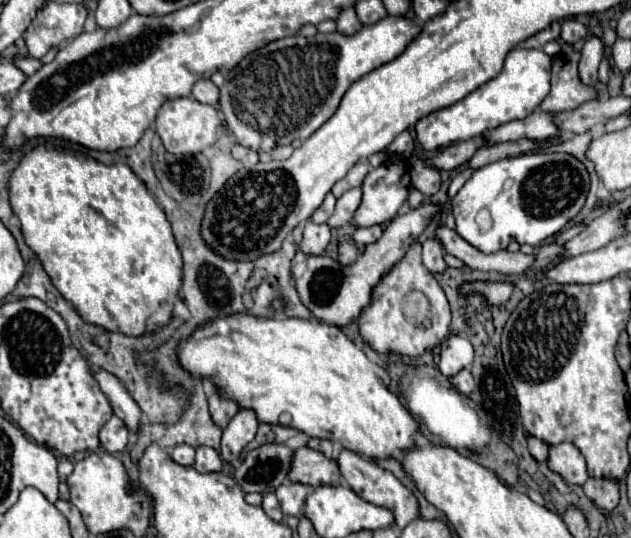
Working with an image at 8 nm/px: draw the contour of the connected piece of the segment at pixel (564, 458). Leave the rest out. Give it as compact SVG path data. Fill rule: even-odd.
M559 443L555 447L549 447L549 453L549 469L559 473L567 483L583 485L589 479L585 457L573 443Z

